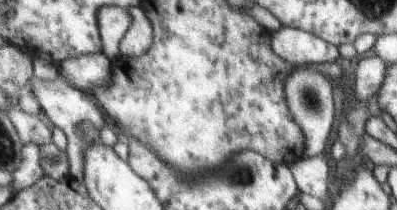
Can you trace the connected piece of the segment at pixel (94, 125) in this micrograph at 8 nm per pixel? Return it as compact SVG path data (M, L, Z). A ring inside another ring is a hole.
M33 75L27 92L34 95L35 99L39 101L39 105L42 107L42 117L64 131L68 139L66 152L70 165L69 177L83 181L84 149L95 141L95 137L99 135L99 129L103 128L103 123L107 125L107 117L103 119L102 109L97 107L96 99L91 93L87 95L87 93L81 93L79 88L71 87L63 76L49 81Z

